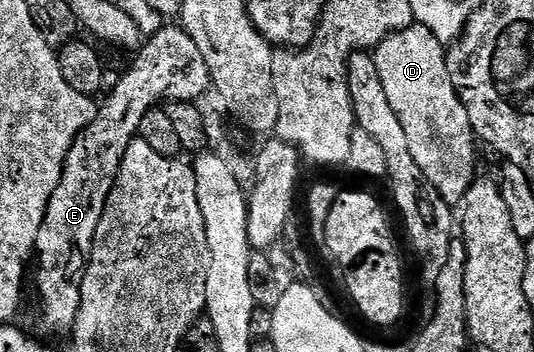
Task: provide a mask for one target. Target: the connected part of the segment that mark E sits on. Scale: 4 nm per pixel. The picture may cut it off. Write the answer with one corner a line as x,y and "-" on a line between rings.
164,25
157,34
151,35
140,49
135,51
133,58
136,59
129,64
128,71
117,80
116,87
112,91
111,89
107,91
108,99
104,103
102,101
99,103
92,123
74,140
64,161
62,180
58,188
54,188
54,196
50,196
50,204
42,220
42,228
38,228
35,253
38,258
40,254
40,267
36,270
36,290
40,293
40,322
48,334
71,335
78,320
78,312
82,304
82,280
86,276
88,255
94,248
98,220
102,220
102,212
116,183
120,161
126,156
126,148
130,148
133,138
139,135
142,116
146,116
146,112
157,109
158,104
165,100
196,102
210,90
206,60
202,60
202,52
198,52
198,44
194,44
194,40
190,40
190,36
179,25

